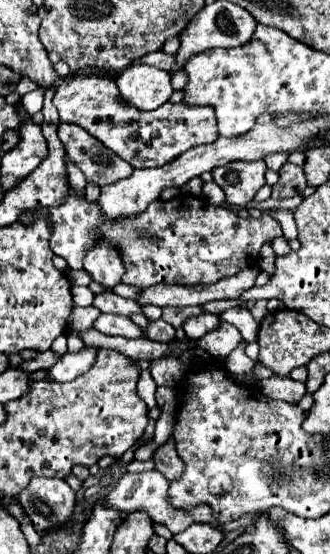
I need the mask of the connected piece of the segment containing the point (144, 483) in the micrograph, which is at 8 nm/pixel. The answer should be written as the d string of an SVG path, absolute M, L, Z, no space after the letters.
M142 472L142 474L124 474L118 484L114 484L114 488L110 488L110 492L106 494L106 500L112 508L120 510L120 512L134 512L136 510L146 511L154 523L166 524L168 530L172 534L182 532L186 526L190 526L194 522L194 518L190 514L182 514L168 503L168 480L156 472Z

